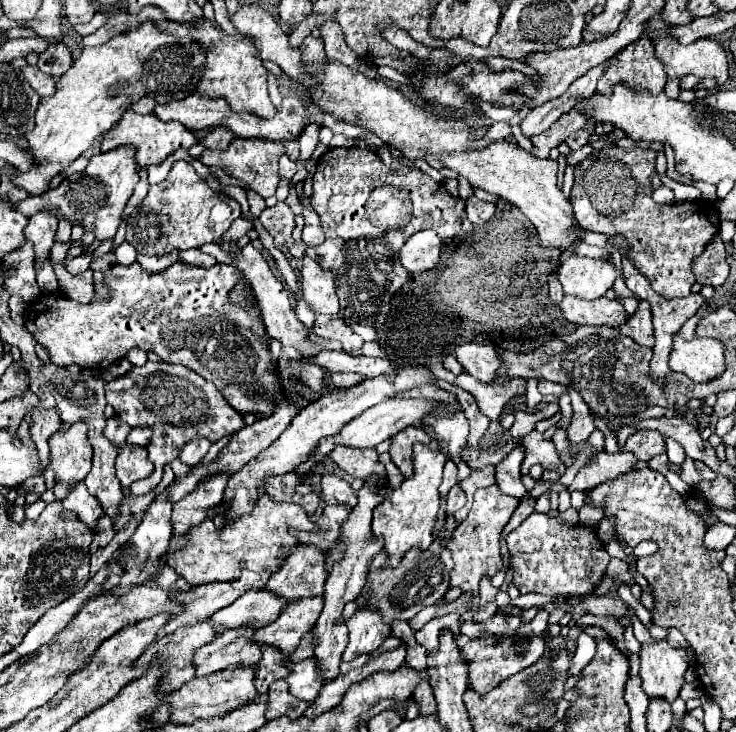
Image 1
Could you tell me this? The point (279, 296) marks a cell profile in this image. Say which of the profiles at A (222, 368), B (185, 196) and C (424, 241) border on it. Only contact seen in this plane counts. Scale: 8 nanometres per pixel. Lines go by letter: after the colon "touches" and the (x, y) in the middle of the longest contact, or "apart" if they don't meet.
A: touches (262, 321)
B: touches (207, 242)
C: apart

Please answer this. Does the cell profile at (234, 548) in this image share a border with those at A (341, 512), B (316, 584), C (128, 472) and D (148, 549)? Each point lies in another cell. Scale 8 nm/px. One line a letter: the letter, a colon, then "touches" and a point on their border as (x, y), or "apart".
A: touches (303, 530)
B: touches (280, 568)
C: apart
D: touches (166, 549)

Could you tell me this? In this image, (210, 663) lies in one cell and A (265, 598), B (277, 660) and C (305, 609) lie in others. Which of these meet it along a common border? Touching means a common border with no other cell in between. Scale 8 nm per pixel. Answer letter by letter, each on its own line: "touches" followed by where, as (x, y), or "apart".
A: touches (236, 627)
B: touches (261, 654)
C: touches (253, 639)

